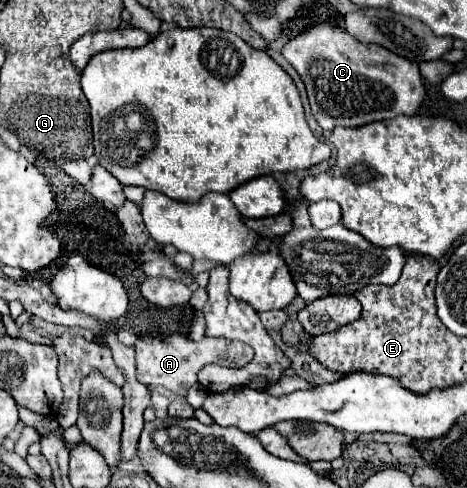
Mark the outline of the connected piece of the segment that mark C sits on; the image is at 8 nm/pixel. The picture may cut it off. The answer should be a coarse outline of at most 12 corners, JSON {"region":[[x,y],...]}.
{"region":[[315,25],[283,47],[323,131],[415,115],[419,65]]}

